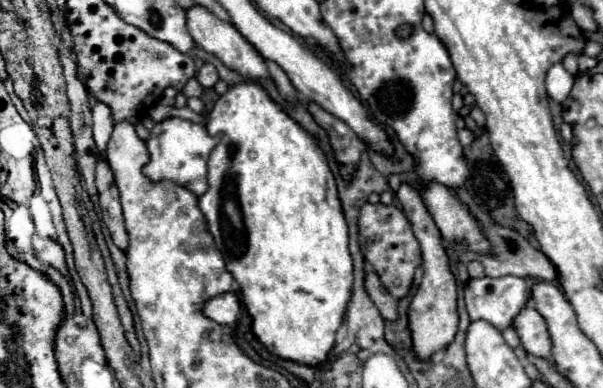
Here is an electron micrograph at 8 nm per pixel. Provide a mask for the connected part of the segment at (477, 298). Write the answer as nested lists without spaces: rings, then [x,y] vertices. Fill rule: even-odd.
[[[518,276],[472,278],[464,288],[470,320],[486,320],[504,330],[528,302],[526,290],[526,280]]]

